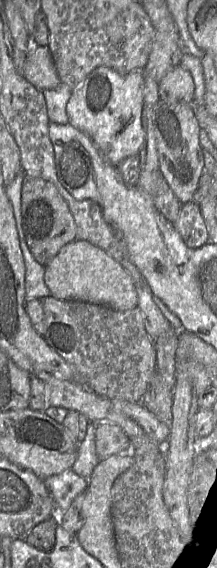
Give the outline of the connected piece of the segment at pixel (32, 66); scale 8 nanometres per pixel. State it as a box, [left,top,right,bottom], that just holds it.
[23,46,61,90]

